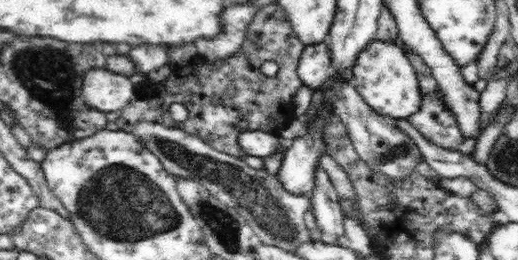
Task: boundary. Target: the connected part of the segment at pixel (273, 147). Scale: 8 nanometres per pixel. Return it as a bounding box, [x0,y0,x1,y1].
[239,130,287,159]

